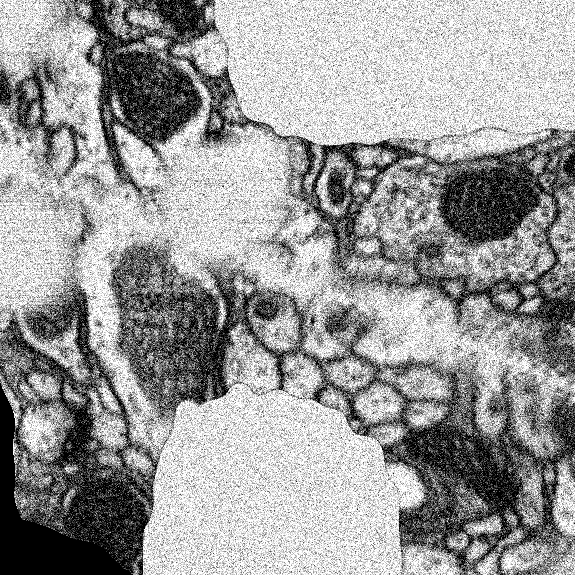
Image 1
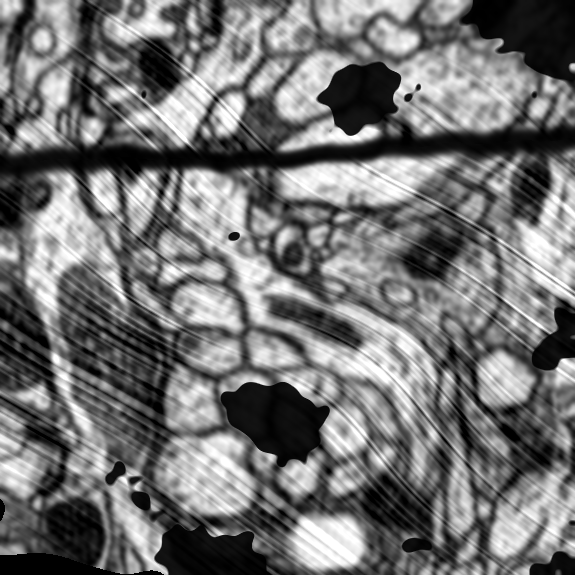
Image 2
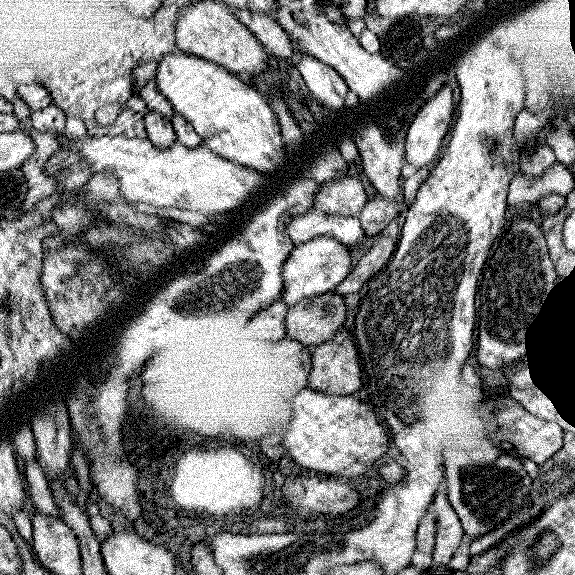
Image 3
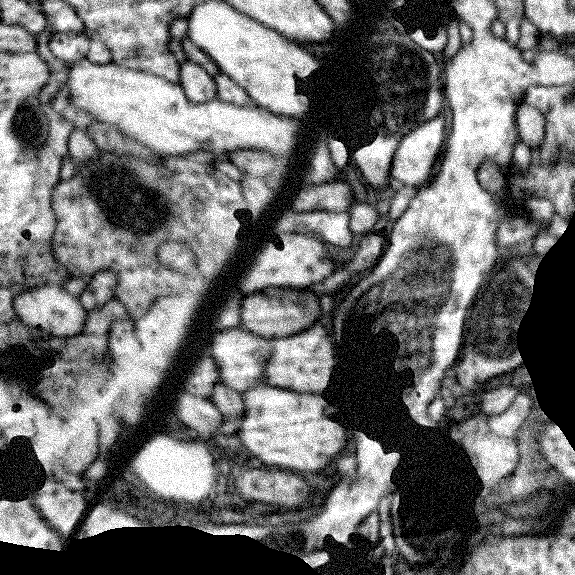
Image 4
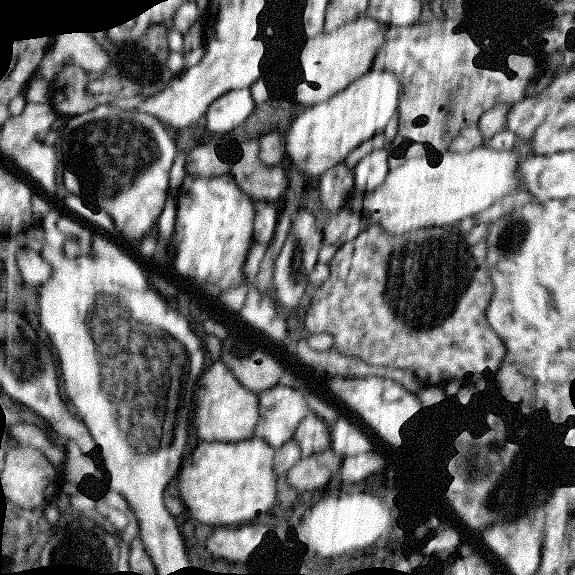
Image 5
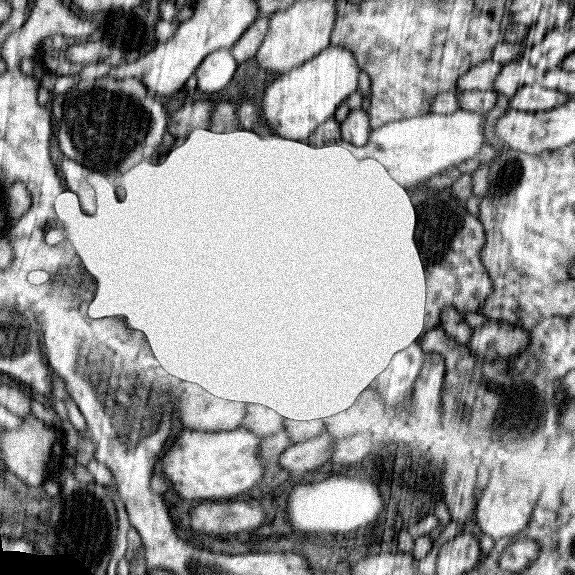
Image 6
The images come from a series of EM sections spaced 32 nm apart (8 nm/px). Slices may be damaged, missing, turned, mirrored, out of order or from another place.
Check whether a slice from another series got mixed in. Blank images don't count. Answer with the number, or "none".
none

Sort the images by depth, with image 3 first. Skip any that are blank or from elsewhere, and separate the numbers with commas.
3, 2, 4, 6, 1, 5

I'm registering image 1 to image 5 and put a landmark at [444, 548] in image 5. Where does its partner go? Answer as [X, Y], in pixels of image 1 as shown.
[490, 535]

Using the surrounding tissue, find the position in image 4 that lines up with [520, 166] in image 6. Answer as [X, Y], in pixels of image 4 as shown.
[17, 115]

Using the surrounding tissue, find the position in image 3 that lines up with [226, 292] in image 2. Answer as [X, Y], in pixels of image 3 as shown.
[291, 256]

